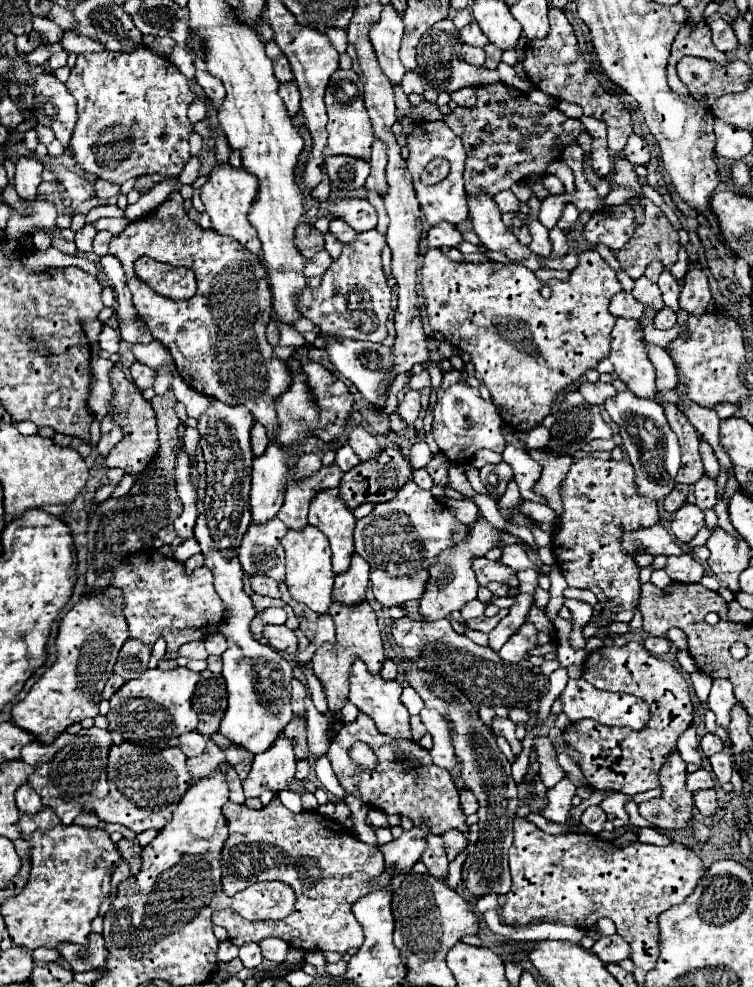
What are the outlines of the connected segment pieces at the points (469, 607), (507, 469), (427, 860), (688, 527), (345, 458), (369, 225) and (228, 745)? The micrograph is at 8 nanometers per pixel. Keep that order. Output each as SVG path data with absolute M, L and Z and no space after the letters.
M474 599L472 603L466 603L460 613L462 613L462 617L466 621L470 621L470 619L476 619L476 617L482 617L484 615L484 607L486 607L484 603L480 603L478 599Z
M500 461L500 463L496 463L496 465L488 463L488 465L484 465L484 467L480 469L480 481L482 481L482 485L484 485L492 495L502 495L502 493L506 491L506 485L508 485L508 481L510 481L512 477L514 477L512 467L510 467L508 463L504 463L504 461Z
M428 835L428 847L422 853L422 863L428 867L428 873L438 877L438 879L446 879L448 877L449 861L444 853L444 841L440 835Z
M684 503L672 517L674 517L672 519L672 533L682 543L690 543L690 539L704 525L702 509L698 505L692 505L692 503Z
M344 443L338 451L336 451L336 465L340 465L342 471L352 469L354 465L360 463L360 457L356 457L356 453L352 451L352 447L348 443Z
M343 198L330 202L332 218L344 219L354 231L368 231L376 227L376 211L365 198Z
M214 733L212 739L214 739L222 749L224 749L224 753L226 753L226 761L228 761L230 765L238 765L238 763L252 765L254 755L248 753L248 749L244 749L242 745L236 745L236 743L228 741L228 739L226 739L224 735L220 735L220 733Z

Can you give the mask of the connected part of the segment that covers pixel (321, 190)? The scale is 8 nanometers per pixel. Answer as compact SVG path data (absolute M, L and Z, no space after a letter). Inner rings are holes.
M324 164L322 165L322 175L322 182L312 191L312 197L316 203L326 200L330 193L330 180Z

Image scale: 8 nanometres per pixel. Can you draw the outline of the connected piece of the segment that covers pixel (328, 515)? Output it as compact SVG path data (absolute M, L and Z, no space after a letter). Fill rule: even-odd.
M338 487L316 491L310 501L308 523L318 527L330 541L332 547L332 565L334 573L342 573L350 565L350 557L354 553L352 531L354 531L354 515L342 501Z

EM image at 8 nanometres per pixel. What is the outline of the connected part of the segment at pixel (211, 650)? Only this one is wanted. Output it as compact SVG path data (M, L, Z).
M214 633L214 635L210 635L204 643L206 643L206 651L208 651L208 655L222 655L222 653L226 651L226 639L224 639L222 633Z

